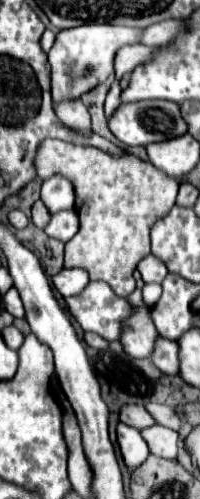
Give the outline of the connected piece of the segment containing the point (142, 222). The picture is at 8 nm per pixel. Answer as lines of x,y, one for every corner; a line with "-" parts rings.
43,140
33,162
41,180
53,172
61,172
75,186
75,210
81,226
65,244
65,268
81,266
89,272
91,280
103,280
117,296
129,296
135,290
133,272
151,250
149,230
157,216
165,216
173,208
179,182
169,180
149,160
133,154
115,156
95,146
79,146
63,140

